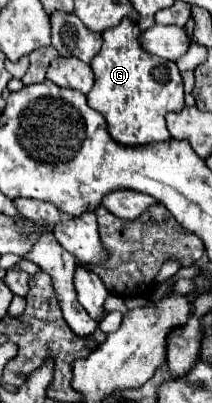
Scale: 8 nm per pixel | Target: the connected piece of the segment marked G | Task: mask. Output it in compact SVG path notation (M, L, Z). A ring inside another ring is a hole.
M122 21L122 25L102 33L104 43L92 63L96 83L86 95L88 105L106 119L110 137L128 147L168 141L170 133L164 117L170 111L180 113L184 109L184 89L178 67L172 61L150 57L142 45L138 45L138 33L140 29L134 21Z

